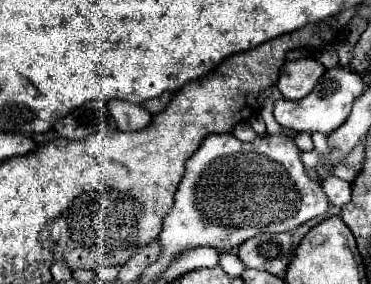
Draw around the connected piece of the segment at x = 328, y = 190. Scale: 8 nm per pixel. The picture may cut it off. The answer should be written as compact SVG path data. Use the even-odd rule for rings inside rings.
M327 176L321 186L333 206L345 206L351 200L351 184L337 176Z

